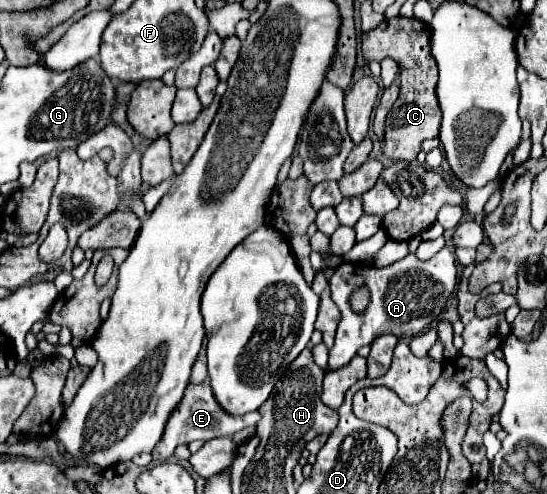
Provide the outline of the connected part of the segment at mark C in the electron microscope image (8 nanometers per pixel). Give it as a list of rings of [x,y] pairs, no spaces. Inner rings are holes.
[[[387,19],[369,33],[363,33],[361,49],[367,63],[393,59],[401,69],[401,93],[387,117],[383,153],[393,161],[413,161],[425,139],[439,137],[441,125],[441,109],[435,97],[437,65],[429,51],[429,27],[419,19]]]

